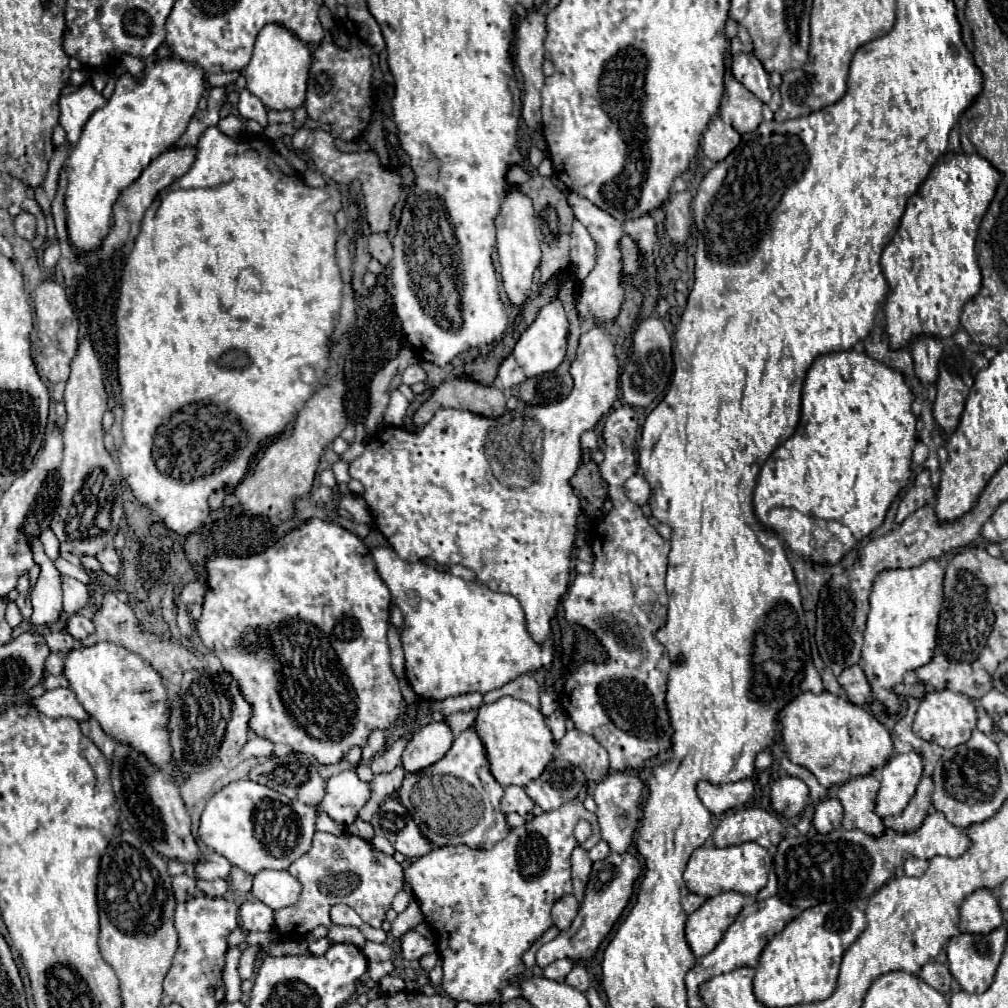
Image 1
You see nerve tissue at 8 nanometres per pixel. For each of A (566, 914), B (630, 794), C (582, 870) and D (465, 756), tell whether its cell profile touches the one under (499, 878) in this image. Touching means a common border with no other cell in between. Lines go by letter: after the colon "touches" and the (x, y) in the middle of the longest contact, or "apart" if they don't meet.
A: touches (554, 904)
B: touches (598, 825)
C: touches (571, 868)
D: touches (473, 847)

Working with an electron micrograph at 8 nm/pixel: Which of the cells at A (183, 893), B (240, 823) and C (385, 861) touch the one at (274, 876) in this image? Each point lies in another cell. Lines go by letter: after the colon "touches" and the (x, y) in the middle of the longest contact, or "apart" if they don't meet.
A: apart
B: touches (270, 869)
C: touches (300, 892)

